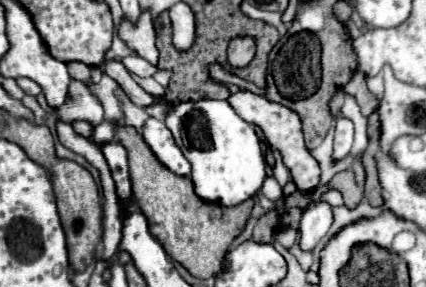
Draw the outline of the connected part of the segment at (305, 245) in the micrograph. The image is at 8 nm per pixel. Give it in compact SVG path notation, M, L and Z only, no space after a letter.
M318 203L314 209L306 209L302 219L300 219L300 249L302 251L312 251L316 243L328 233L332 225L332 207L326 203Z

